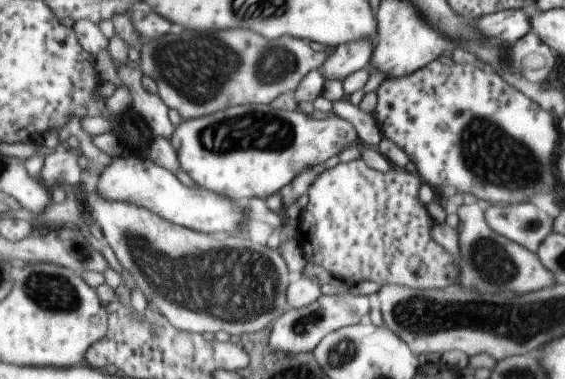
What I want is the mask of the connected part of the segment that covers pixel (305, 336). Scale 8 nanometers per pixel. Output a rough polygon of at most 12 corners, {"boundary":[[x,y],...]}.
{"boundary":[[323,295],[289,308],[268,335],[278,351],[314,351],[322,337],[354,325],[367,295]]}

